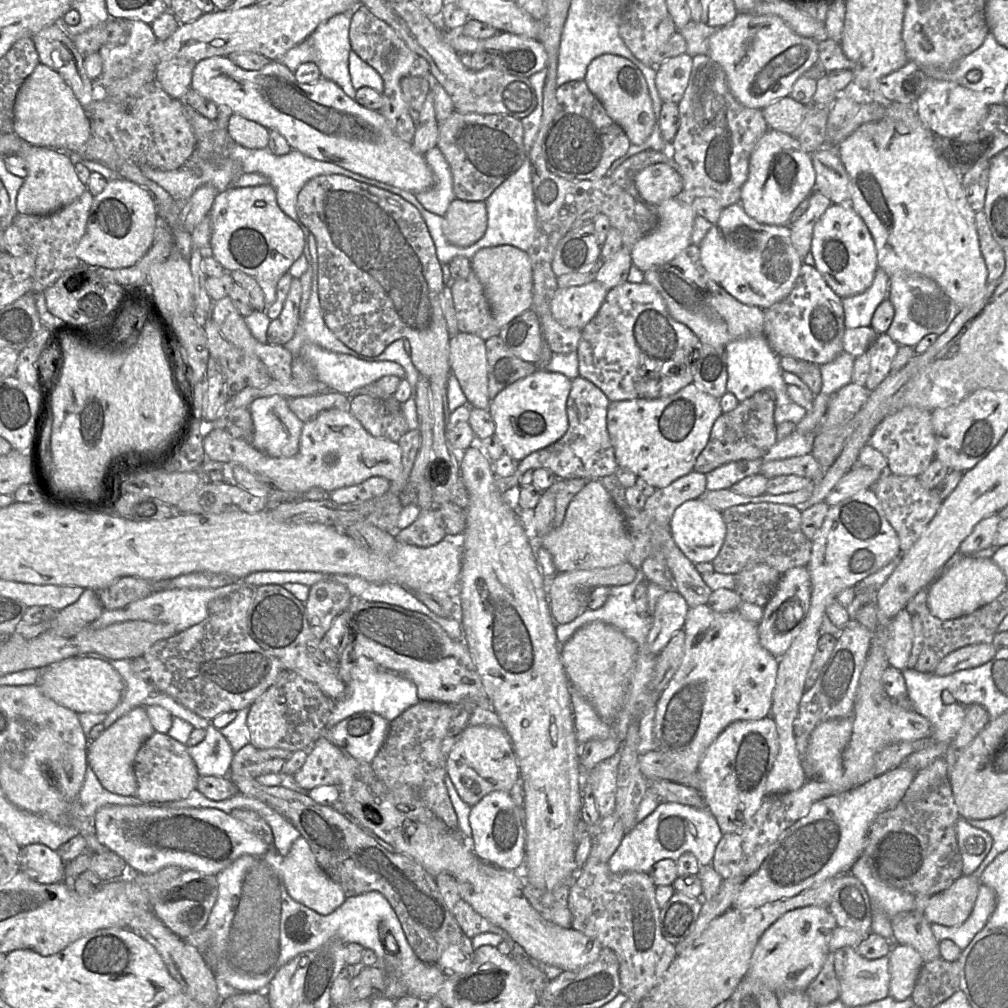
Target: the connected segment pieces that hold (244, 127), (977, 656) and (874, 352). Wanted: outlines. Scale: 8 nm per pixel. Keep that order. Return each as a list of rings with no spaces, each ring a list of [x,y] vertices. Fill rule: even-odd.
[[[239,114],[231,115],[226,130],[230,140],[247,149],[263,149],[268,146],[269,130]]]
[[[992,643],[964,646],[945,656],[933,674],[946,676],[960,670],[978,667],[990,661],[997,650]]]
[[[880,334],[867,349],[870,373],[865,387],[869,391],[873,391],[891,372],[891,365],[899,346],[888,334]]]

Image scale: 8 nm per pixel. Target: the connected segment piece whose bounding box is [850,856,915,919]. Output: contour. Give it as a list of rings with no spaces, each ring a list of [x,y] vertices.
[[[860,857],[854,863],[850,873],[865,887],[872,911],[882,912],[891,919],[901,912],[915,910],[915,896],[876,880],[871,874],[865,857]]]

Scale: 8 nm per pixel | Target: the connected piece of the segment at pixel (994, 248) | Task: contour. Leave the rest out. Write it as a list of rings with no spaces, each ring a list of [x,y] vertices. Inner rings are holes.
[[[983,211],[975,212],[976,229],[980,250],[984,258],[988,275],[987,284],[997,280],[1005,270],[1003,248],[994,239]]]

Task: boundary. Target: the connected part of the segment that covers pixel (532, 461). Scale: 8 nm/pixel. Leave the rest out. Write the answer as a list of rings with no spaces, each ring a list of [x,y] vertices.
[[[578,376],[571,380],[571,389],[566,410],[568,429],[556,442],[532,452],[517,463],[515,472],[508,478],[499,479],[499,487],[507,496],[514,495],[520,487],[520,480],[528,470],[545,468],[552,471],[558,479],[599,480],[615,474],[619,467],[615,450],[607,429],[607,411],[610,400],[604,392],[591,381]]]

